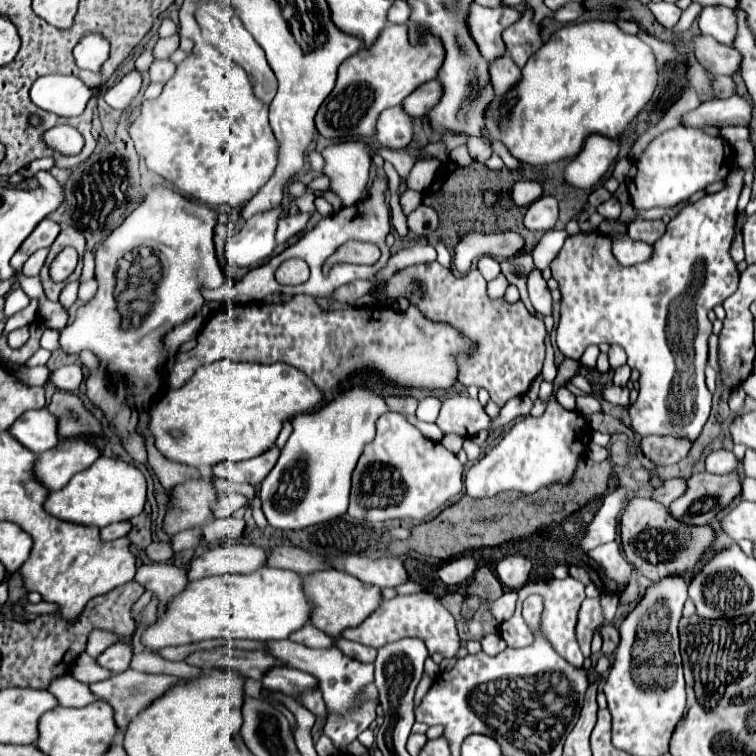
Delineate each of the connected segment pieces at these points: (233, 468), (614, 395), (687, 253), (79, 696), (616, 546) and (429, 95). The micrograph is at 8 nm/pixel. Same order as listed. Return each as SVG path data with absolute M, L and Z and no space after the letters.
M269 448L269 452L253 458L253 460L243 460L243 462L223 462L213 466L213 474L219 478L227 478L231 482L247 482L253 486L259 486L261 480L273 470L273 466L279 460L281 450Z
M605 386L601 392L601 398L607 400L613 406L627 406L629 404L629 388L621 388L621 386Z
M735 168L729 172L727 180L723 182L723 188L715 194L707 194L703 196L701 200L697 200L695 204L689 204L685 206L677 218L673 218L669 224L667 224L667 232L655 242L653 245L653 256L645 262L639 262L639 264L633 264L629 268L621 266L615 256L611 254L611 240L609 236L601 234L601 232L593 232L593 234L575 234L575 236L569 236L565 240L565 246L561 248L557 260L551 262L551 270L553 270L553 278L559 280L559 290L561 290L561 320L559 320L559 326L557 326L557 346L559 350L563 352L565 358L571 358L571 360L581 360L583 352L587 346L591 344L601 344L601 342L607 342L607 344L619 344L625 348L627 352L627 358L629 358L629 366L633 370L639 370L641 372L641 378L639 378L639 398L635 404L631 404L629 408L629 414L631 414L631 426L633 430L637 432L641 437L649 435L657 436L677 436L677 438L689 438L689 440L695 440L699 434L701 434L701 428L705 426L707 418L709 418L709 410L711 410L711 394L705 386L705 366L707 366L707 360L709 360L709 336L711 336L711 330L713 330L713 324L709 322L707 314L709 310L713 310L717 304L723 304L727 300L729 294L735 294L737 290L737 282L739 282L739 272L735 268L735 262L731 260L729 256L729 246L731 246L731 240L733 240L733 234L735 234L735 220L737 220L737 202L739 202L739 194L745 186L743 182L743 176L745 176L745 170L743 168Z
M65 674L63 678L53 680L47 690L57 696L57 700L59 700L61 706L83 708L85 704L97 702L97 696L93 696L93 692L89 690L89 686L77 682L71 674Z
M610 542L594 548L588 552L588 555L601 564L601 568L605 570L605 576L615 580L621 588L627 586L629 576L633 566L627 562L627 558L621 552L621 544L619 542Z
M431 80L425 82L423 86L417 88L417 92L409 94L403 102L403 108L413 116L413 118L423 118L429 110L433 110L433 106L437 106L441 102L443 96L443 88L439 80Z

